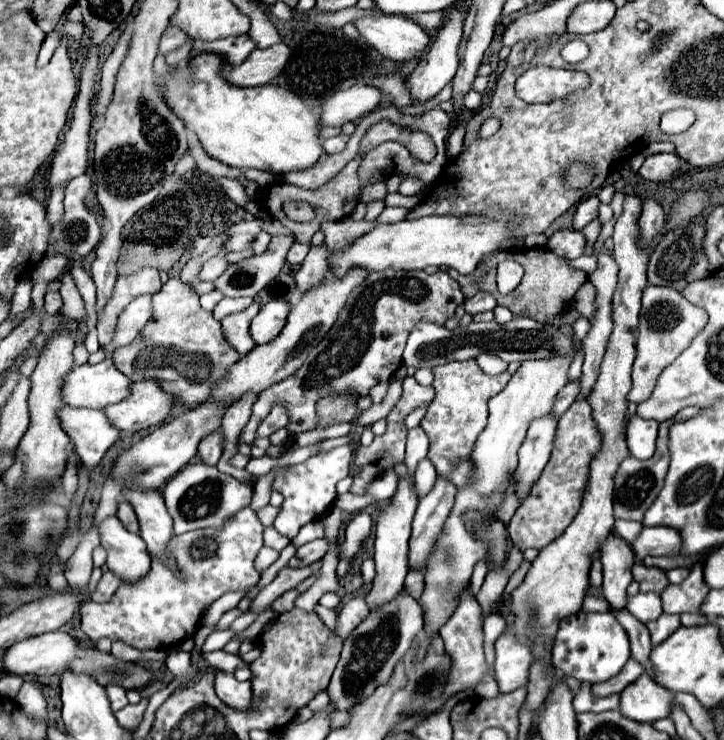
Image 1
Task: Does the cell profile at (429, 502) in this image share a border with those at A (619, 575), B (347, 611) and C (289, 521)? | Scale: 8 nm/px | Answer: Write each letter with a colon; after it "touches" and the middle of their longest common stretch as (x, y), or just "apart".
A: apart
B: apart
C: apart

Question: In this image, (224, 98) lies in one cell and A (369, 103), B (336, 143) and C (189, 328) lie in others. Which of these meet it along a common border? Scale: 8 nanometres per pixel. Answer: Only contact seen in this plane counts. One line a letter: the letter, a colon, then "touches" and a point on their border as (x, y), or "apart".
A: touches (319, 118)
B: touches (322, 147)
C: apart

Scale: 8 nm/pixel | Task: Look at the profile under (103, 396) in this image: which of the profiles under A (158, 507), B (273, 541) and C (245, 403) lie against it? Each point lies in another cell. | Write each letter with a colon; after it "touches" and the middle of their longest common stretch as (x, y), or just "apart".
A: apart
B: apart
C: apart

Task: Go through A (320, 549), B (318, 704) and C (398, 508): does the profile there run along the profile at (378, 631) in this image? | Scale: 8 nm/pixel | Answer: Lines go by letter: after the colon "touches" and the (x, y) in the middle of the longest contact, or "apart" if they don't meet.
A: apart
B: touches (328, 697)
C: touches (387, 602)

